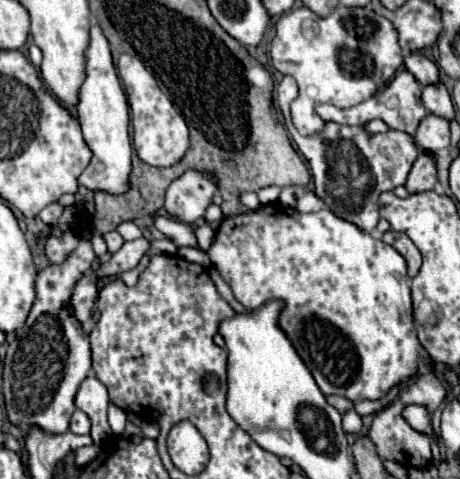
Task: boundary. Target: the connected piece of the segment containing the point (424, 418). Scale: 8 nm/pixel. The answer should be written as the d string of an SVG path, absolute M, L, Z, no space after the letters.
M411 404L407 408L403 408L403 418L407 420L407 424L411 424L411 428L415 428L417 432L423 432L427 436L435 436L433 432L433 422L431 422L431 414L427 412L427 408L423 408L421 404Z

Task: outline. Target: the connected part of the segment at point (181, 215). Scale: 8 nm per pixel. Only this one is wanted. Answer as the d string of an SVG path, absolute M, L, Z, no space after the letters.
M195 168L185 170L169 184L165 194L165 210L171 218L193 224L205 216L205 210L217 192L219 180L215 180L213 174L205 174Z

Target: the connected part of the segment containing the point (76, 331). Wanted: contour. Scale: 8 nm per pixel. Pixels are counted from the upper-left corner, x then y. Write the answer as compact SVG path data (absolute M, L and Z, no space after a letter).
M79 242L63 264L49 264L37 274L37 300L25 326L9 340L3 360L5 408L13 424L37 424L49 434L63 434L69 430L77 388L91 370L89 334L83 330L83 324L75 320L69 300L77 280L91 268L93 260L95 252L91 242Z

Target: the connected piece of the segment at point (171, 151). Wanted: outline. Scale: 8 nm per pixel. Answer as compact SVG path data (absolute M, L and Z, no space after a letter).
M121 54L117 62L117 72L125 84L127 102L131 108L133 146L137 148L137 156L151 166L173 166L185 156L189 146L189 130L183 116L175 110L171 100L161 92L153 74L145 68L145 64L137 56Z

